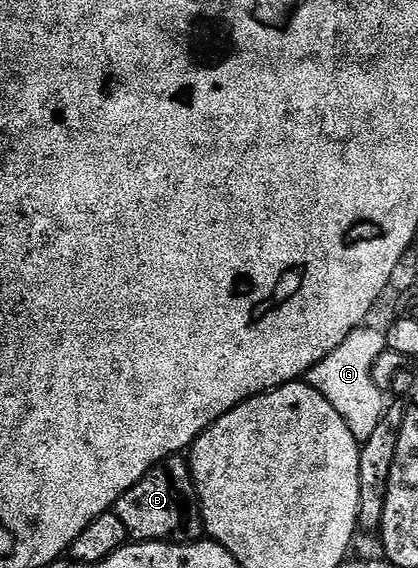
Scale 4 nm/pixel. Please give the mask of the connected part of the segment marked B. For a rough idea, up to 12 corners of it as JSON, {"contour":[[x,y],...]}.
{"contour":[[185,455],[118,499],[131,541],[203,539]]}

